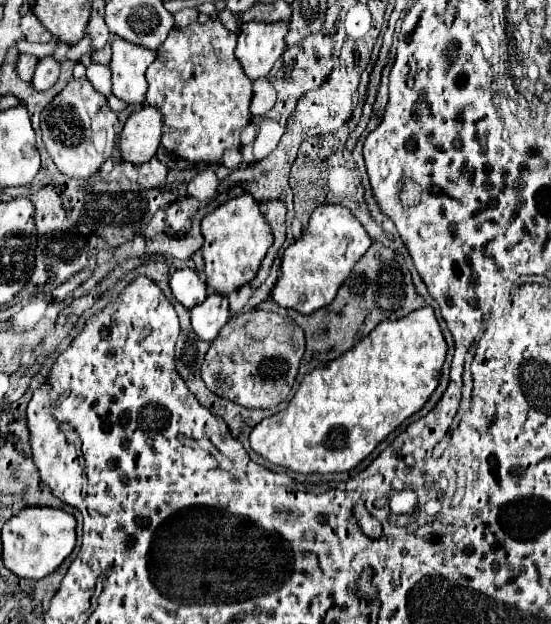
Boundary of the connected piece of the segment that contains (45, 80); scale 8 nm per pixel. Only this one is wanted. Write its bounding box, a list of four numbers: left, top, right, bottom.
[31,57,59,91]

